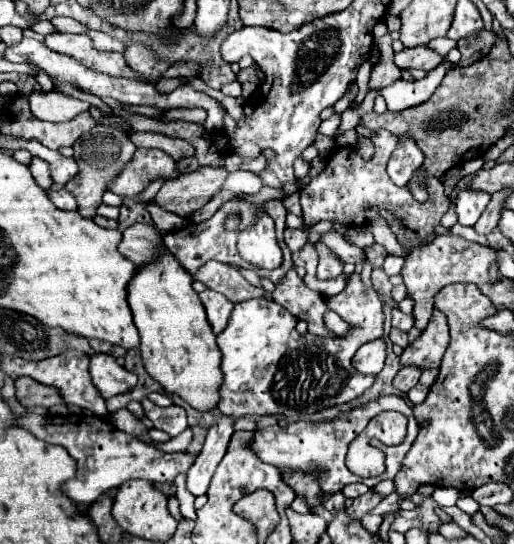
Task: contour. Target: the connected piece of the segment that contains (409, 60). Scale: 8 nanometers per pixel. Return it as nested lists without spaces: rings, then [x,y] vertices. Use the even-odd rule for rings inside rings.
[[[417,46],[417,48],[403,48],[401,52],[395,53],[394,62],[399,68],[421,68],[429,72],[439,62],[443,62],[443,58],[437,52],[429,50],[427,46]]]

